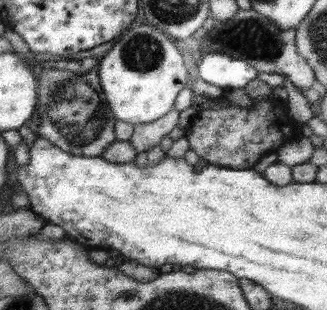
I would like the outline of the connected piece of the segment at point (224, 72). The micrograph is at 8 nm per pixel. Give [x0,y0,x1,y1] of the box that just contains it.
[198,52,260,89]

